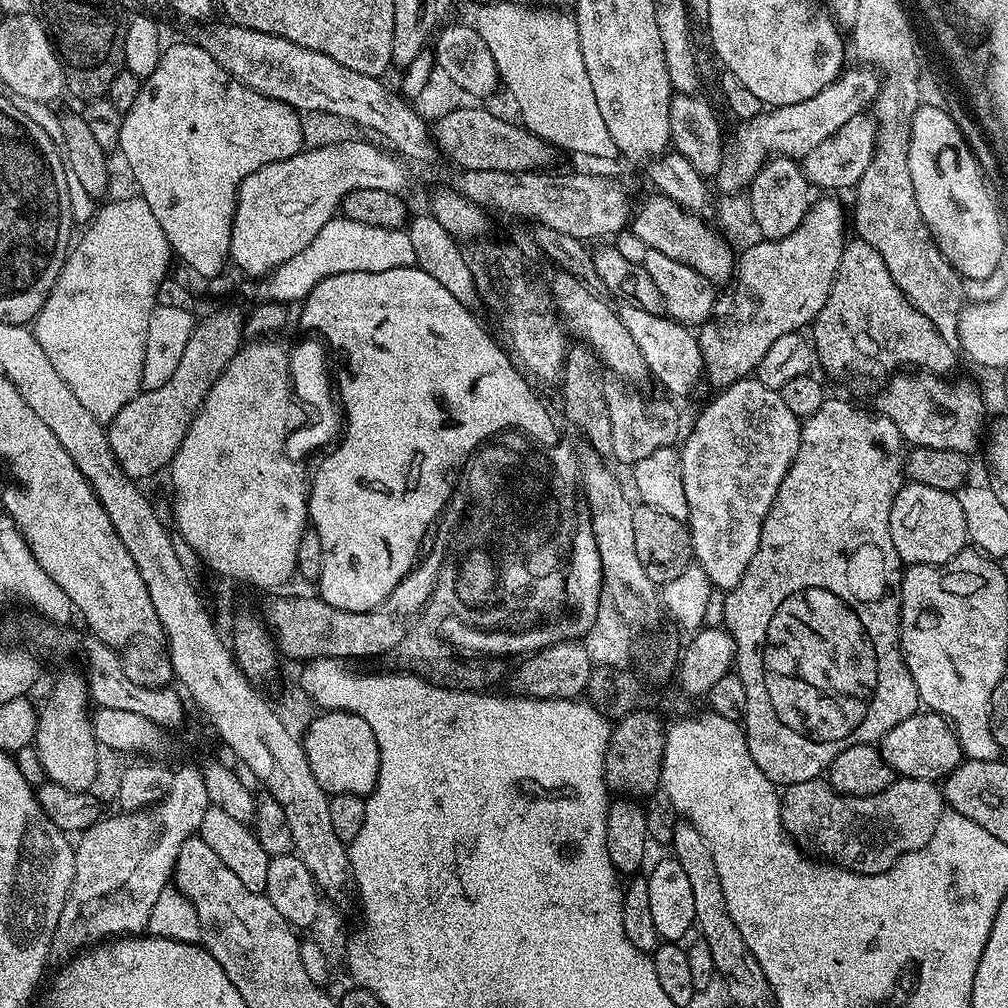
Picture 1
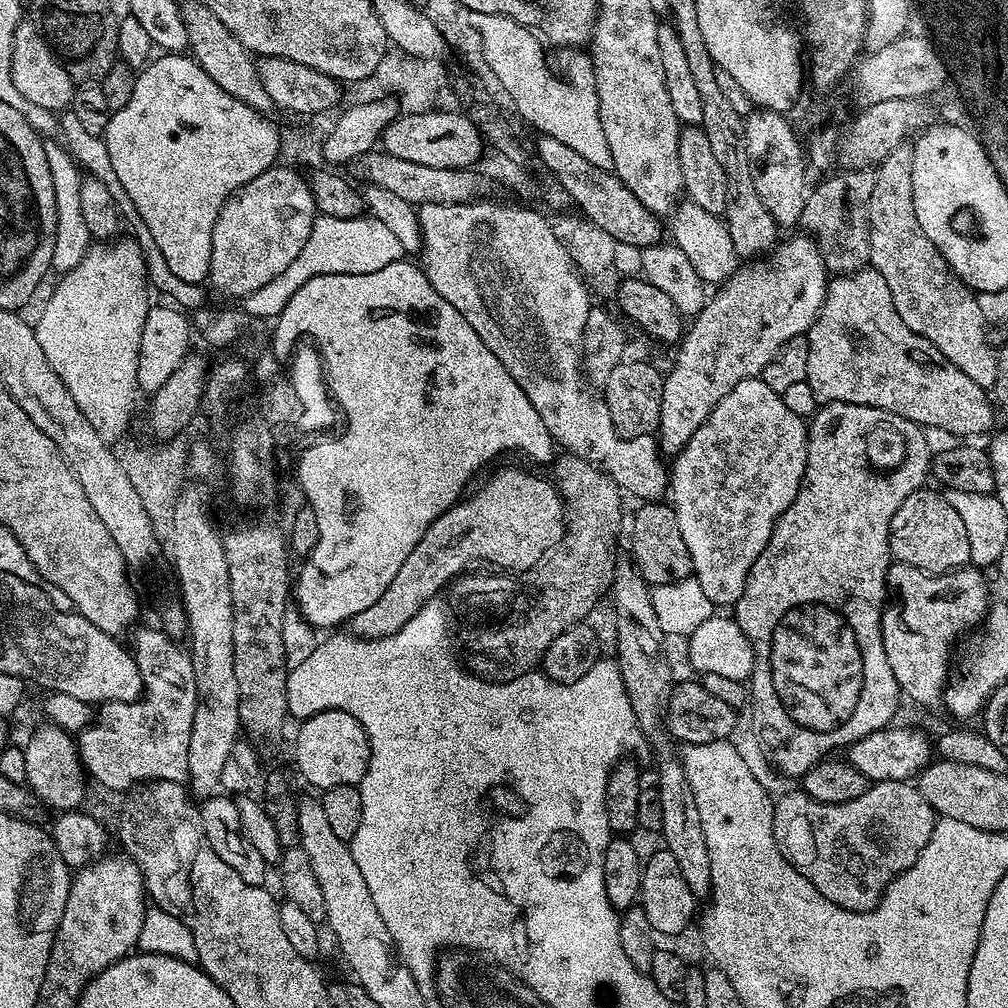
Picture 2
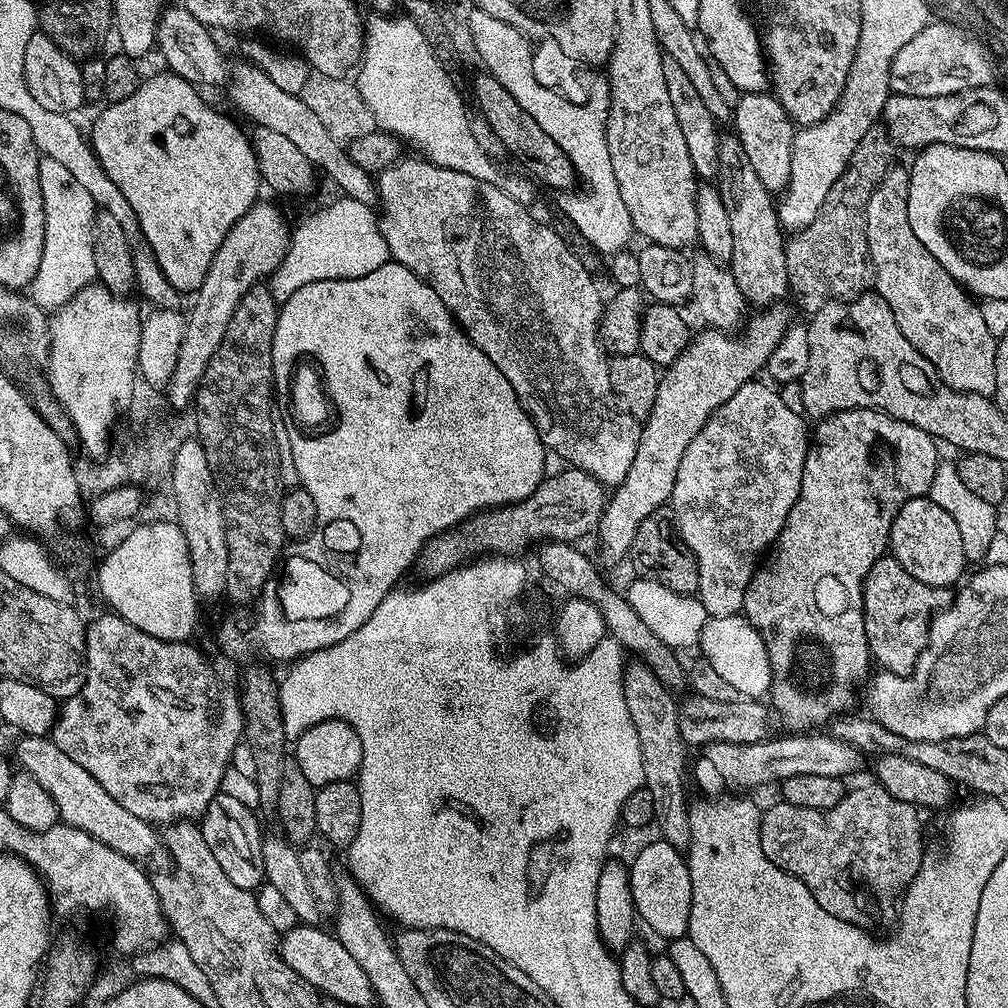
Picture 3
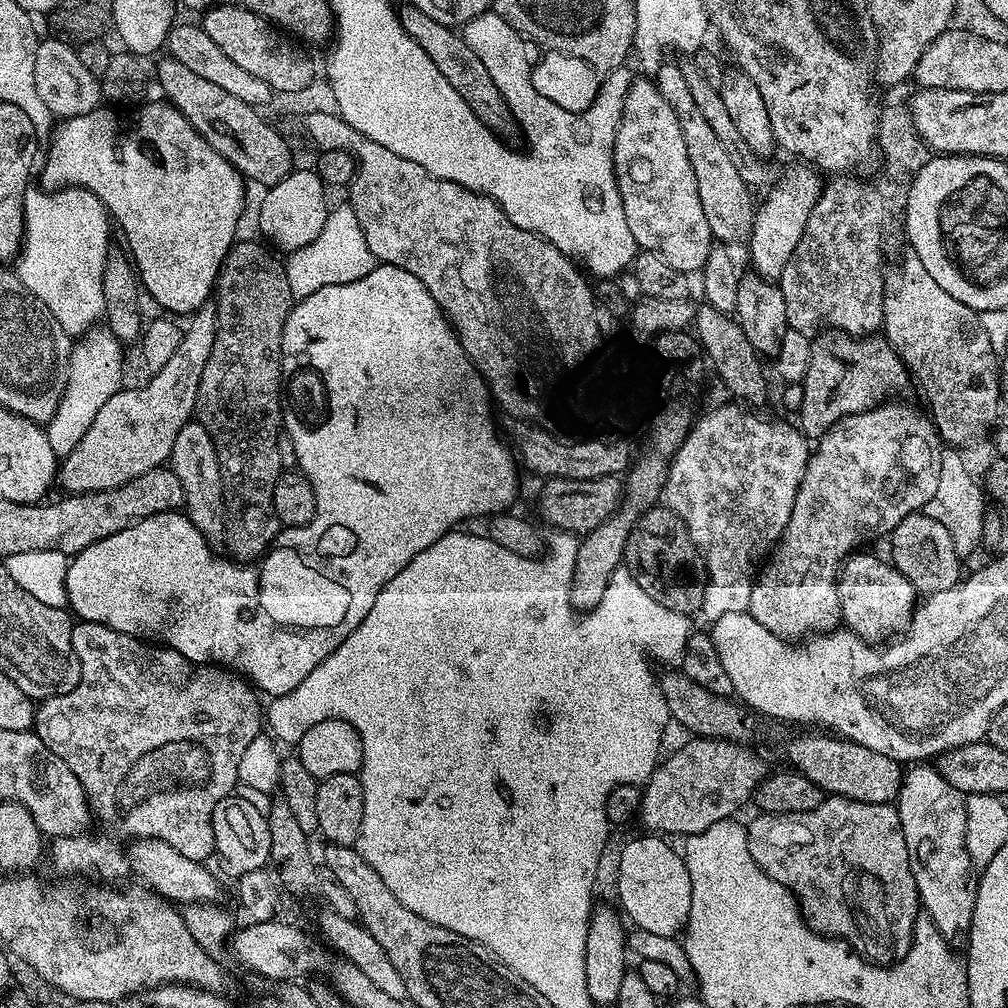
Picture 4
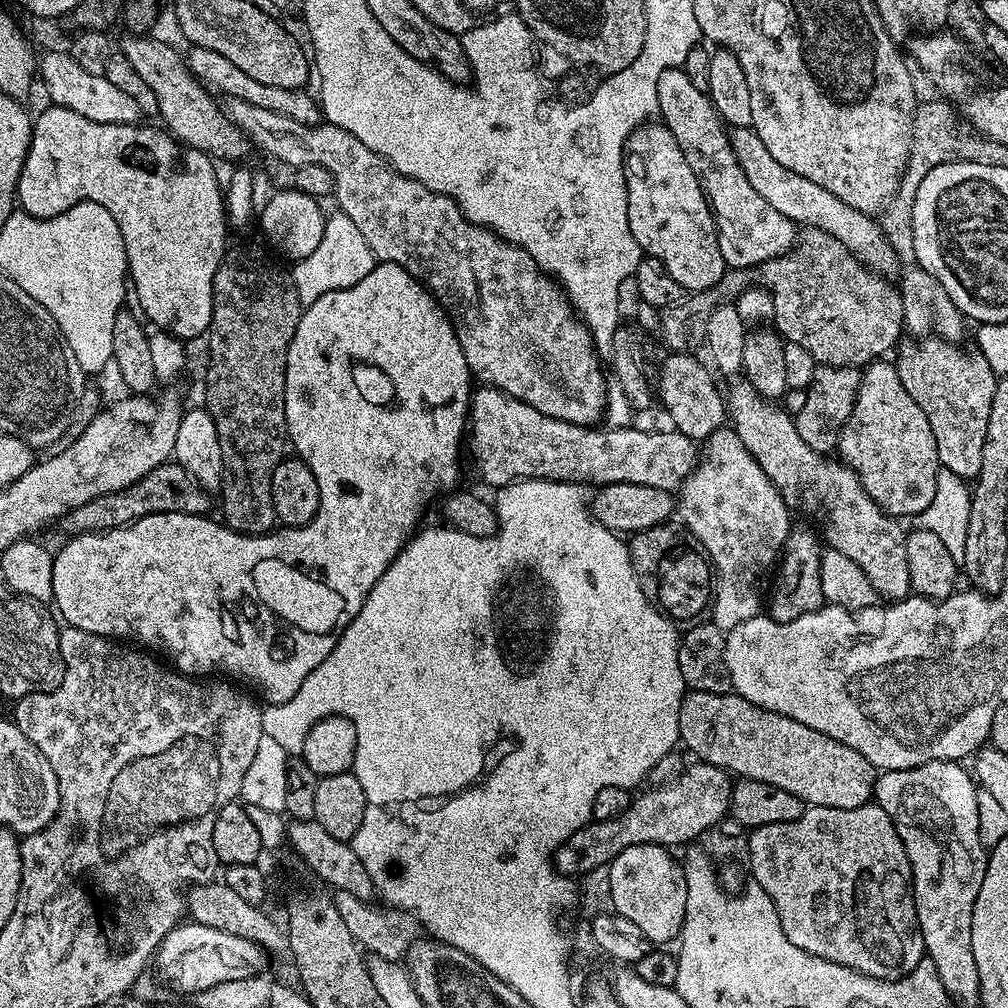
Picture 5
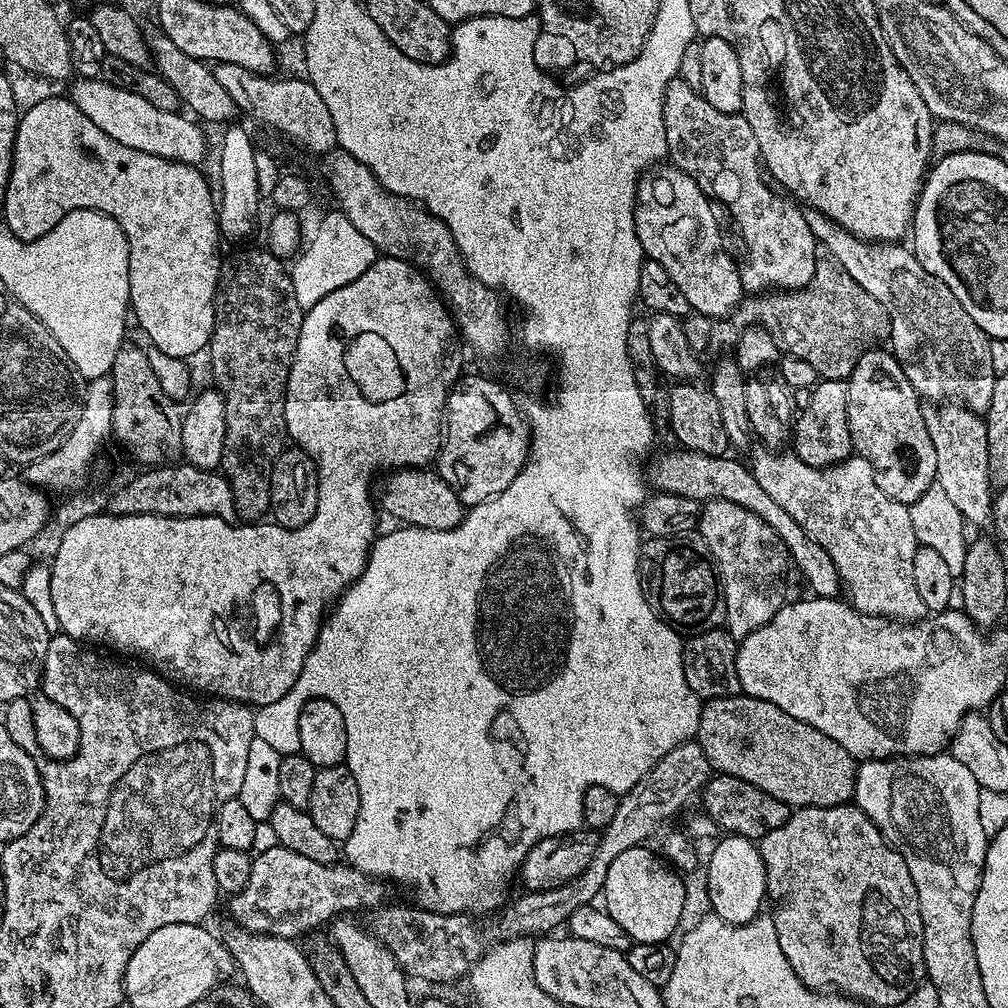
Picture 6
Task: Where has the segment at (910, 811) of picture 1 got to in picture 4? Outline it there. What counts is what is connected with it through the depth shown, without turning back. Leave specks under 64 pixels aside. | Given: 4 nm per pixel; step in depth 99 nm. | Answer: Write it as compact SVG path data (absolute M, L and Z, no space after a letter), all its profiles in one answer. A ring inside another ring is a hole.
M829 795L814 810L806 810L802 814L774 814L773 812L756 814L752 821L747 821L746 827L750 854L754 854L754 862L758 862L758 866L770 879L774 882L782 882L782 886L786 886L796 895L808 925L815 932L822 936L844 940L865 960L881 966L897 964L903 956L908 955L916 922L922 912L922 905L920 891L916 889L914 874L910 866L910 854L906 850L906 838L902 834L902 822L892 804L871 804L870 802L858 802L857 800L847 800L841 796Z

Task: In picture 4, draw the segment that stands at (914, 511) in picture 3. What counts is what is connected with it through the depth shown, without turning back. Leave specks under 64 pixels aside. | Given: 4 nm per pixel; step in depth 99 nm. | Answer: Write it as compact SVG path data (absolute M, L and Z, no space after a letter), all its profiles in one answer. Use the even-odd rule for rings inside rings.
M921 510L902 518L898 526L891 529L892 556L891 563L916 588L917 593L931 594L950 590L962 579L960 564L962 558L954 550L954 538L950 538L950 530L942 526L942 522L930 518L927 511Z

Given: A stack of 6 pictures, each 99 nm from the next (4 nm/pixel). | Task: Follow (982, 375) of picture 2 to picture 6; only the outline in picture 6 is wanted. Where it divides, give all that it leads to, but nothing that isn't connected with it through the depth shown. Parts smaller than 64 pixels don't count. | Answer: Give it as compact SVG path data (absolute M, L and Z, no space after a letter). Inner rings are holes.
M948 402L941 408L924 408L924 421L926 430L930 430L930 442L934 442L934 454L938 454L936 467L936 483L946 490L946 494L954 506L962 513L965 521L976 528L988 528L992 514L992 501L994 499L994 485L992 476L988 473L988 426L983 415L977 414L971 408L960 402Z

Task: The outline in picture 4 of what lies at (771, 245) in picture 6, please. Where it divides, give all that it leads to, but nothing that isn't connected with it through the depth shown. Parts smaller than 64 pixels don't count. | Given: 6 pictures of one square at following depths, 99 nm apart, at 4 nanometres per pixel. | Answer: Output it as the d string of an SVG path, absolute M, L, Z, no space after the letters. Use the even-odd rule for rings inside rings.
M679 63L662 64L655 69L657 72L654 83L662 98L666 98L670 110L678 114L682 138L686 138L686 154L690 154L690 166L694 166L694 182L698 182L698 198L702 198L702 211L706 214L706 222L720 220L720 235L715 239L725 245L733 246L732 244L739 240L747 241L752 233L754 217L753 189L749 188L746 182L742 182L742 174L734 170L734 162L730 162L726 146L718 142L713 128L699 112L698 105L694 103L694 97L686 86L686 78L682 78Z

